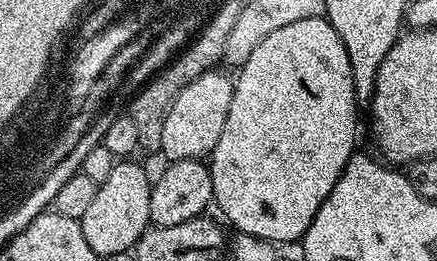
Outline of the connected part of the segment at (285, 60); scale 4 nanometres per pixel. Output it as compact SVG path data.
M327 16L298 19L298 23L286 23L286 27L278 27L278 31L274 31L274 35L266 35L266 39L262 39L262 43L258 43L258 47L254 47L254 51L250 51L250 59L246 59L246 63L239 66L237 73L240 74L235 74L234 77L226 124L223 125L222 135L218 135L218 143L212 148L210 154L212 199L215 208L220 208L221 215L219 214L219 216L229 226L232 224L236 228L237 234L254 235L258 239L277 243L299 242L303 238L304 232L310 227L310 223L314 223L314 215L318 215L318 207L322 207L322 203L326 203L326 195L330 195L330 191L334 191L334 183L338 183L346 163L352 158L352 154L357 148L356 108L358 108L358 102L346 47L342 43L342 39L338 39L338 31L334 31Z

